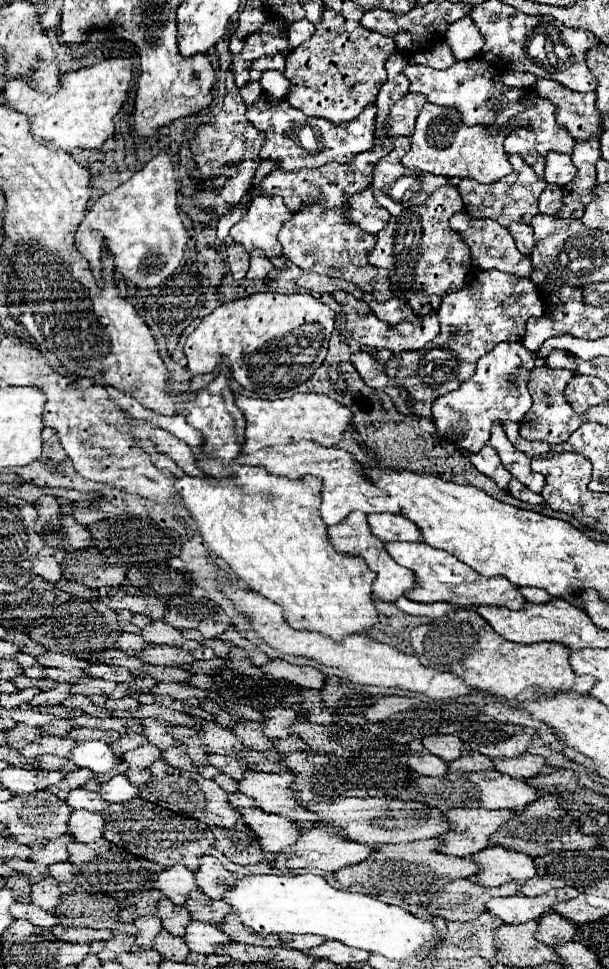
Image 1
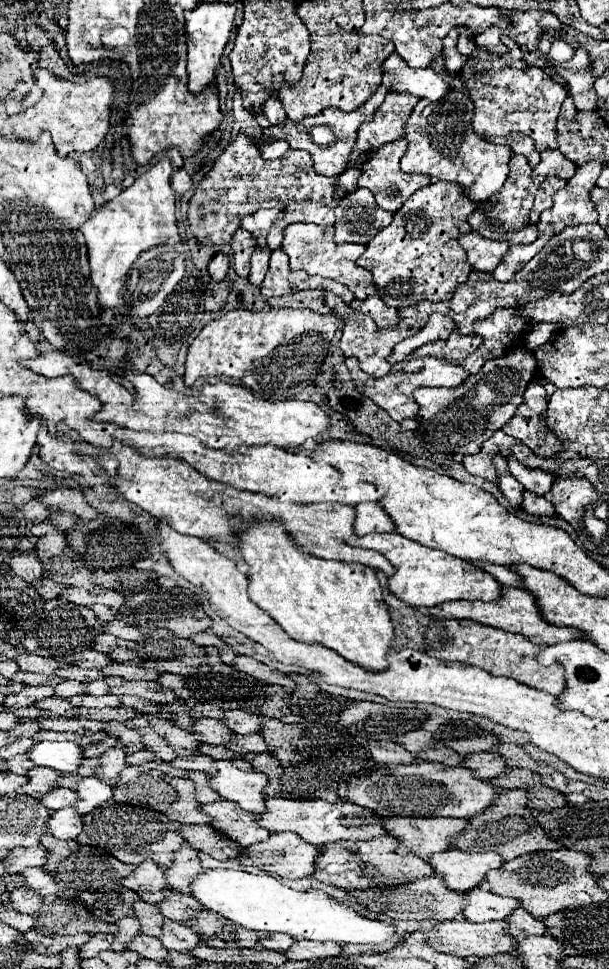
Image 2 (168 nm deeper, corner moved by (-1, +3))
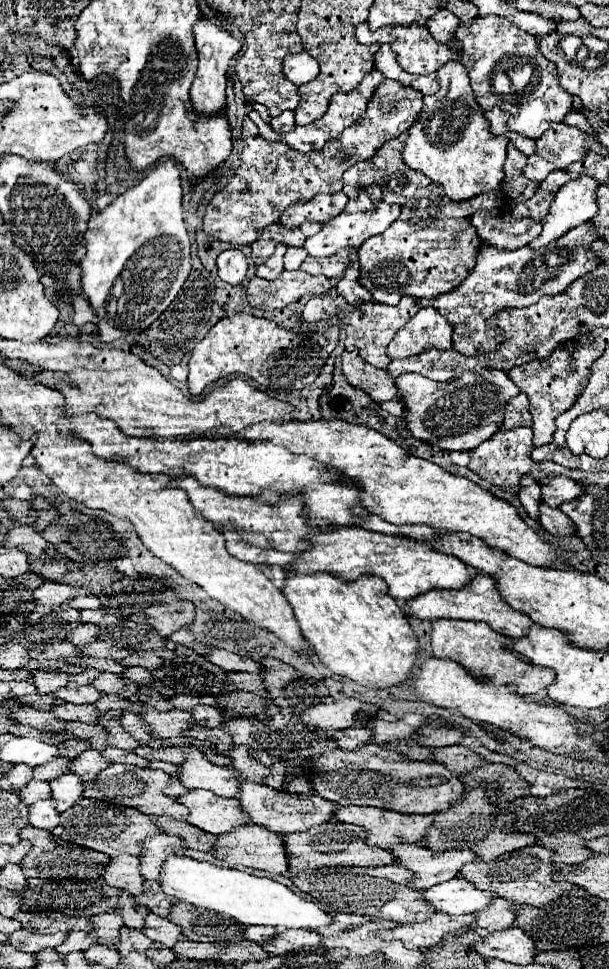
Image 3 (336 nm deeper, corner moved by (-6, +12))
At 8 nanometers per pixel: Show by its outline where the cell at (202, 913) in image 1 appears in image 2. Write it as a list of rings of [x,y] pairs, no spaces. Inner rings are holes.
[[[172,889],[164,891],[164,899],[160,901],[158,909],[166,919],[172,919],[172,921],[188,921],[188,919],[194,919],[202,911],[202,907],[196,905],[190,899],[190,895],[182,895]]]

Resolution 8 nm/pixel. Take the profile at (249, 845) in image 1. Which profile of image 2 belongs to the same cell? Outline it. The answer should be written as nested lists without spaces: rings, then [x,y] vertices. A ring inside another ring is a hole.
[[[182,825],[180,835],[196,851],[202,851],[218,861],[230,861],[242,853],[234,841],[220,837],[210,825]]]

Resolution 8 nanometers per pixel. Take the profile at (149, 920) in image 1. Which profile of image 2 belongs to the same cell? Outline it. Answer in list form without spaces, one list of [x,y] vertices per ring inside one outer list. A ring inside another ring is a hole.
[[[134,917],[118,919],[114,925],[116,925],[114,941],[120,941],[120,943],[124,943],[124,945],[126,945],[132,937],[136,937],[138,931],[140,931],[140,923],[138,923],[138,919],[134,919]]]

